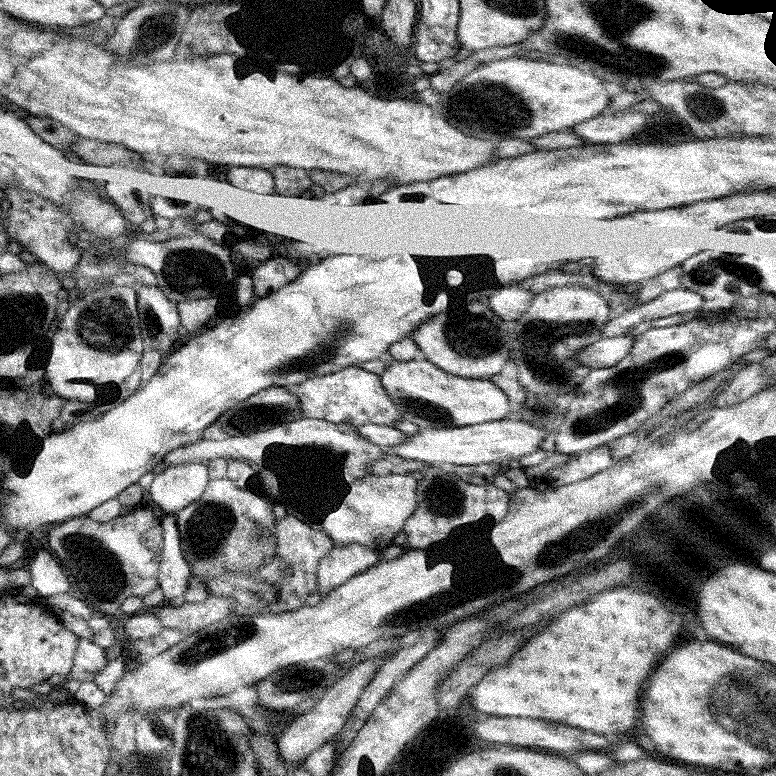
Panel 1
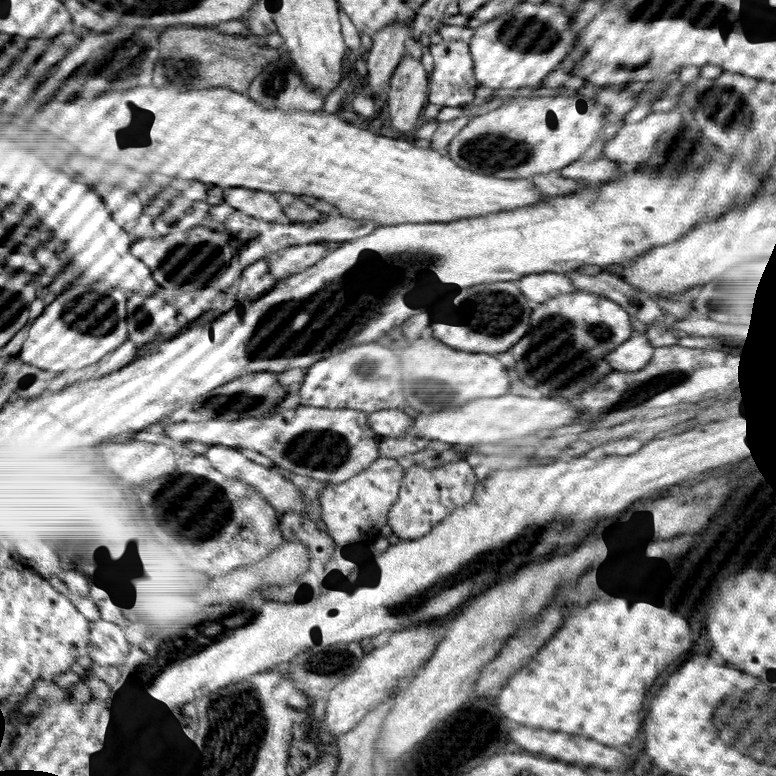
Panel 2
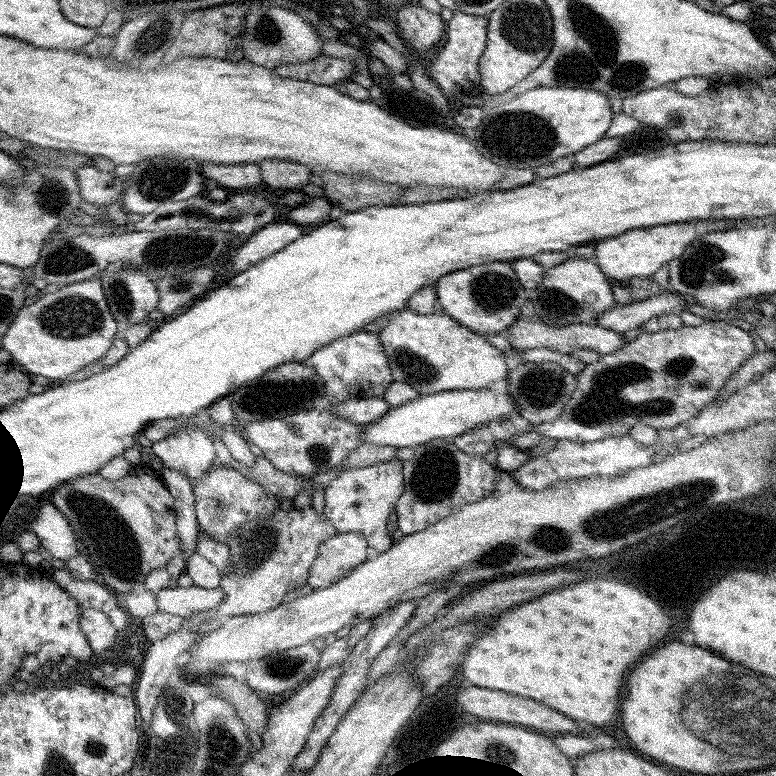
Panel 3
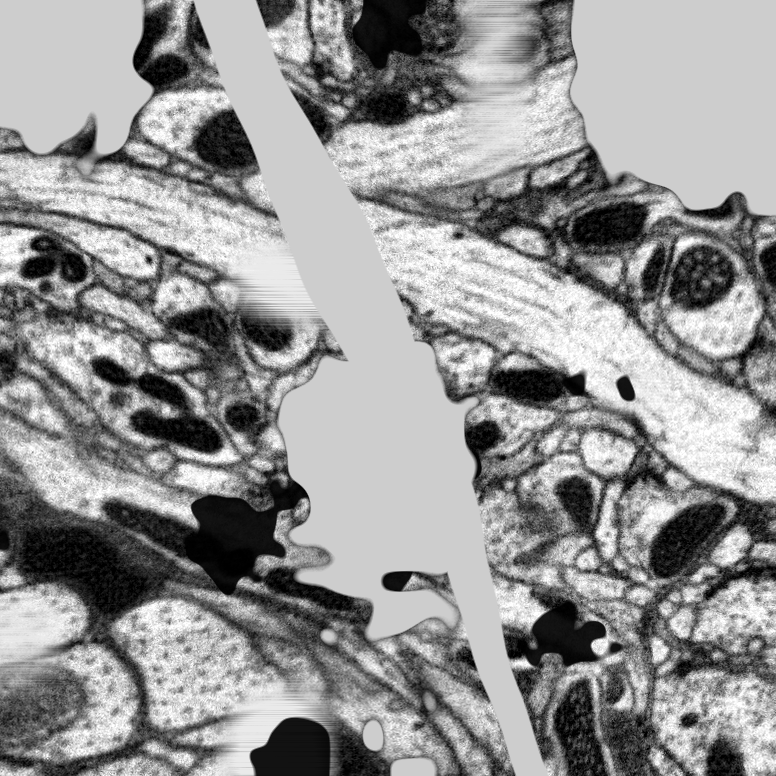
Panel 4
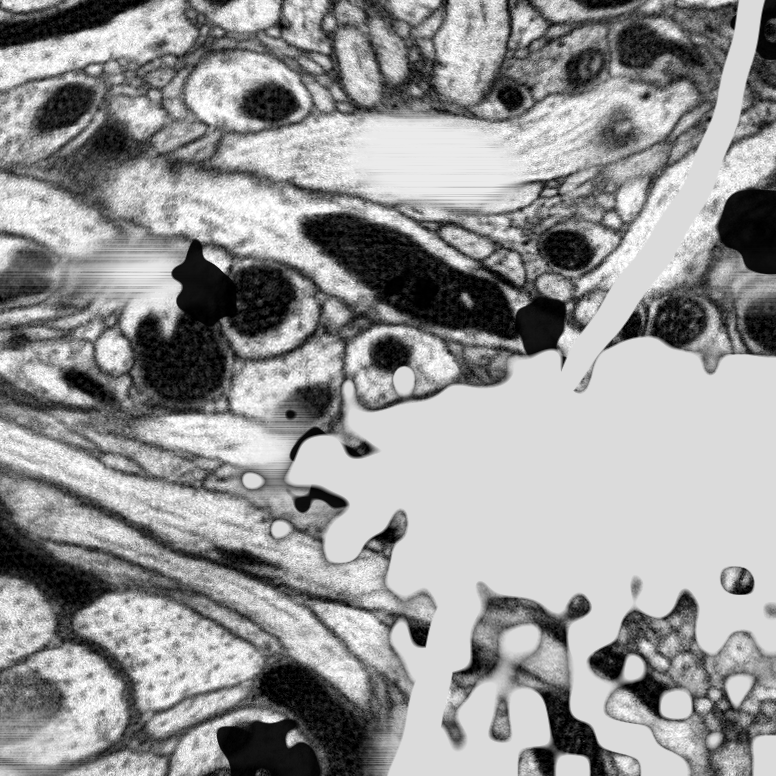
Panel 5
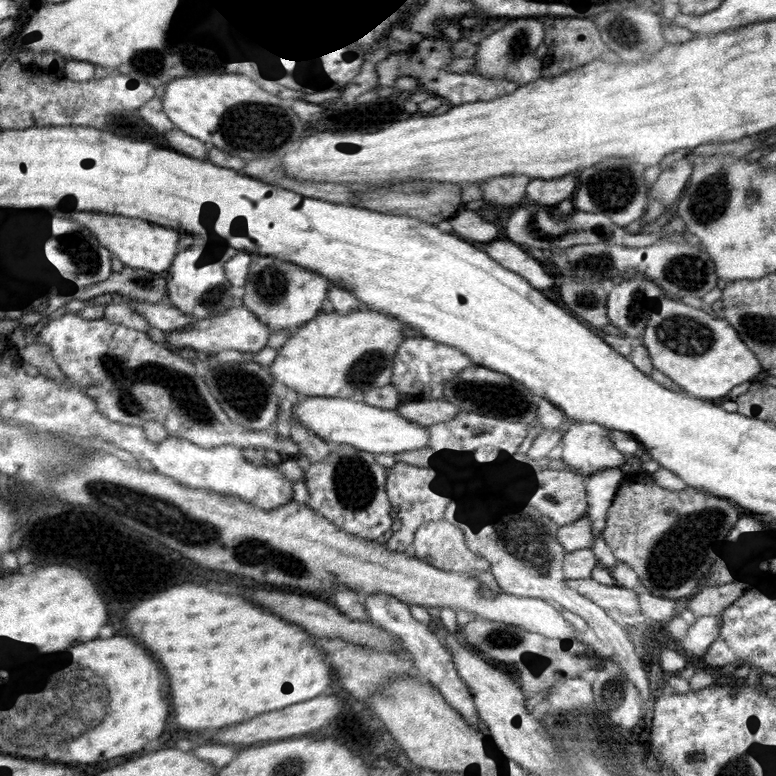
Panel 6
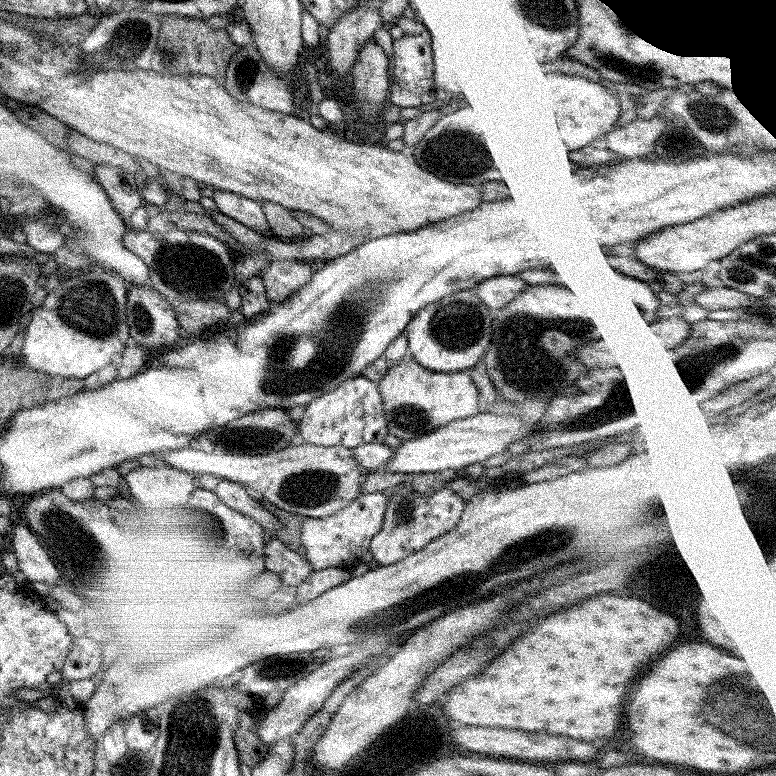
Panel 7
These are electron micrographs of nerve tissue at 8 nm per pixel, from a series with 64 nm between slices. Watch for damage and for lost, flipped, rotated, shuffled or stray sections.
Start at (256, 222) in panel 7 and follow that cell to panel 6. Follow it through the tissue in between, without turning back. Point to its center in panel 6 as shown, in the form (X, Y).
(541, 191)

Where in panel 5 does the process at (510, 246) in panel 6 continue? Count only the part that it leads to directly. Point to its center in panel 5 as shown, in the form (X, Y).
(478, 246)

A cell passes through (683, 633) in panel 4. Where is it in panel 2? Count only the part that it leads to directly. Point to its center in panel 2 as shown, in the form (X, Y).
(108, 640)

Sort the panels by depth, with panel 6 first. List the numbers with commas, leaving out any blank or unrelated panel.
6, 3, 4, 1, 7, 2, 5

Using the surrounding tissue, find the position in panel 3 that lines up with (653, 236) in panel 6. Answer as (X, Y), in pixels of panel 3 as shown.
(106, 226)

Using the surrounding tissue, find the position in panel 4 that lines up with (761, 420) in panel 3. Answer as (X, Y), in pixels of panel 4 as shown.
(46, 435)

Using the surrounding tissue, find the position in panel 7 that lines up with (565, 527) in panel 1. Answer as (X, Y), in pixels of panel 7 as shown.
(527, 529)

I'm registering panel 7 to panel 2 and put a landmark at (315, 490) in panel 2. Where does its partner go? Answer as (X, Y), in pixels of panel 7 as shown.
(304, 526)

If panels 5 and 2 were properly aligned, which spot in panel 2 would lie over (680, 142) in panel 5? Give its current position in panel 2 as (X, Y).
(70, 163)

